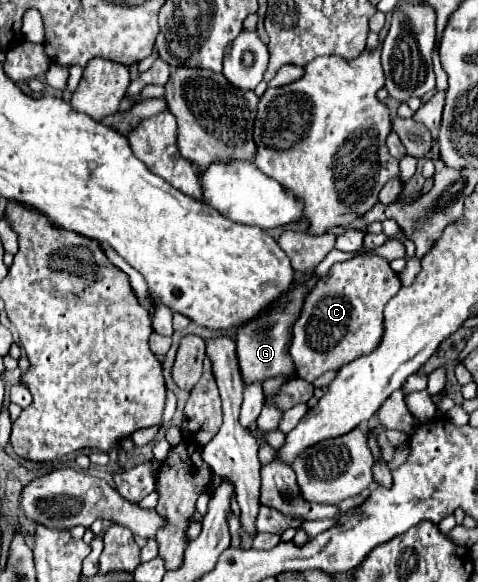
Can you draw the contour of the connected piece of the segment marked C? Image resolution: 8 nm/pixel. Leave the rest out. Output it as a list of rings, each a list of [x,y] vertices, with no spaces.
[[[356,255],[348,261],[336,263],[330,269],[330,273],[324,279],[320,279],[316,283],[316,287],[308,293],[304,309],[302,309],[298,321],[294,323],[290,355],[296,363],[296,375],[300,379],[312,383],[322,373],[326,373],[330,369],[338,371],[340,367],[352,363],[354,359],[372,353],[384,337],[384,307],[400,291],[400,287],[402,287],[402,283],[400,283],[398,275],[392,271],[388,261],[384,261],[382,257]]]

